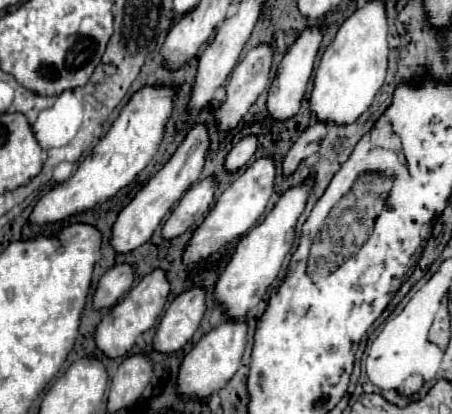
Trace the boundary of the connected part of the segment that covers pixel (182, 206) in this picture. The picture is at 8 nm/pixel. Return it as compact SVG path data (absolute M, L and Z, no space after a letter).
M204 178L198 186L192 186L172 210L170 218L162 224L162 238L172 240L184 234L190 226L194 226L208 210L214 198L214 180Z

